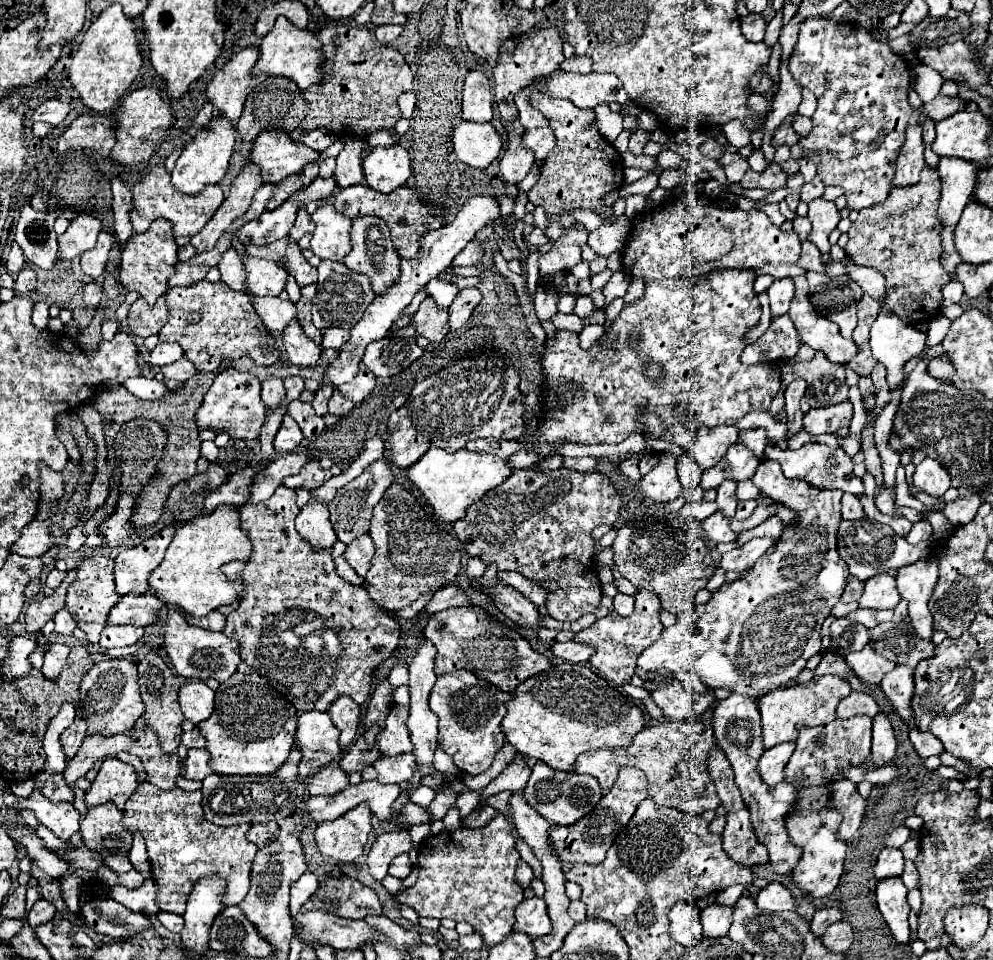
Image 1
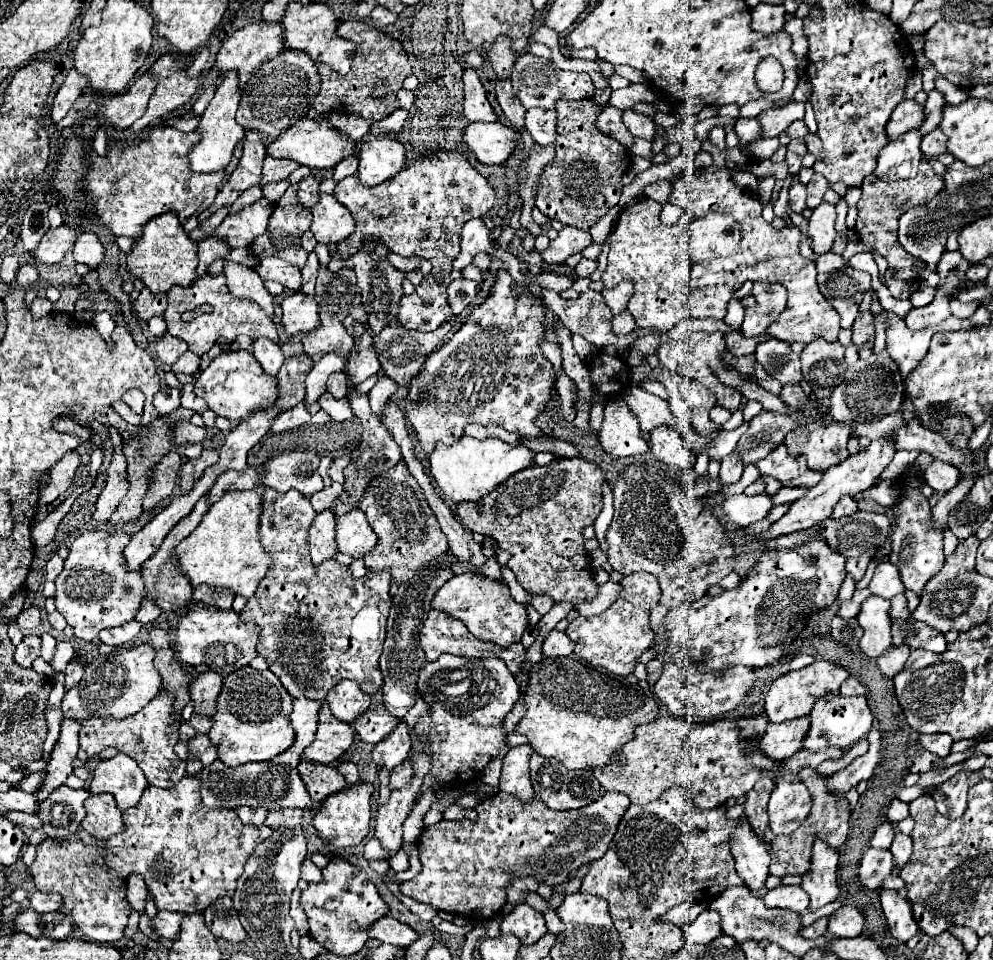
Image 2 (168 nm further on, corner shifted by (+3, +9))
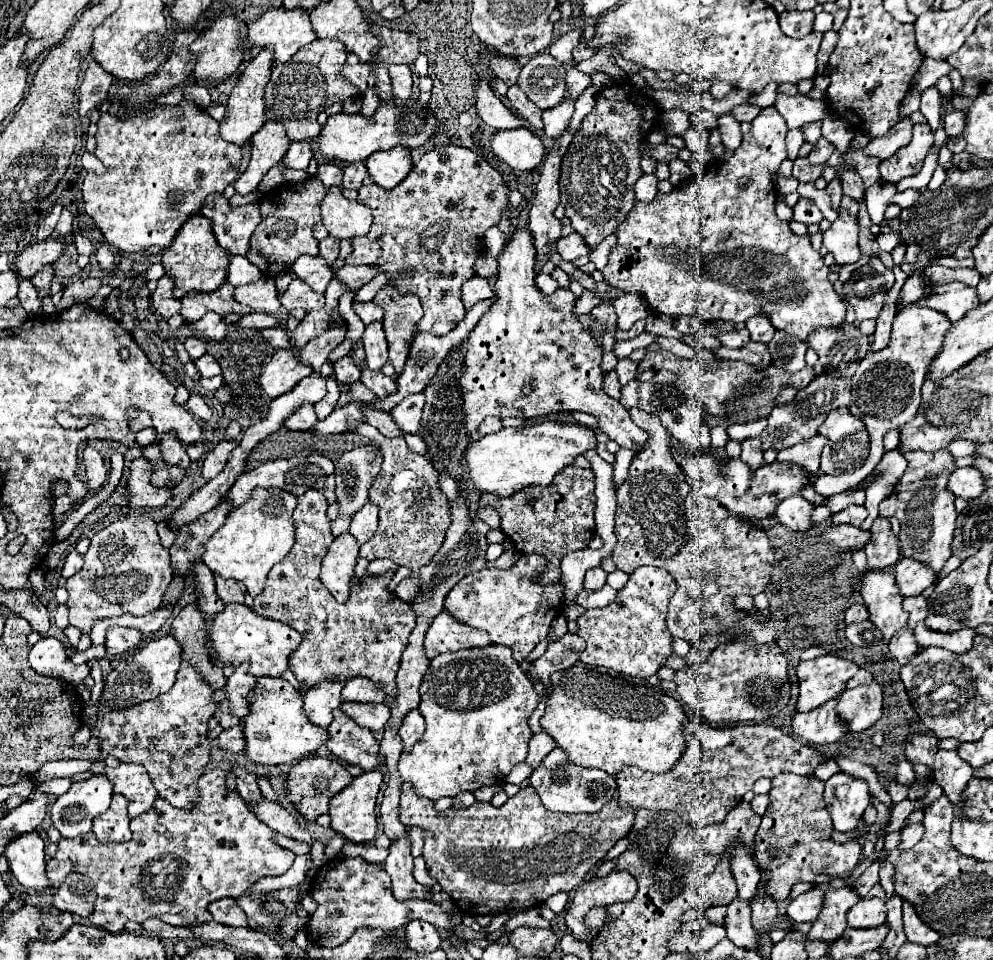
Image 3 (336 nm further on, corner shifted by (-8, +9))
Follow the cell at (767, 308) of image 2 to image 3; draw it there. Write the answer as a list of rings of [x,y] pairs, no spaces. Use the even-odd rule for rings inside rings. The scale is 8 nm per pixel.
[[[762,314],[758,316],[752,316],[748,322],[746,322],[746,330],[750,332],[750,340],[754,342],[762,342],[762,344],[768,344],[774,336],[774,326],[770,324],[770,320]]]

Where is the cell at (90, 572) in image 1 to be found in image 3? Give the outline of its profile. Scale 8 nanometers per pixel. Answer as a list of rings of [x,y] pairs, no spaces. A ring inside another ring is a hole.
[[[148,514],[130,516],[130,518],[122,518],[114,522],[112,526],[100,530],[98,536],[92,540],[88,552],[84,554],[84,568],[66,580],[66,590],[70,594],[68,598],[70,624],[76,626],[78,630],[90,632],[94,626],[94,620],[98,618],[112,618],[126,612],[134,616],[144,616],[148,612],[154,612],[162,602],[162,594],[170,584],[172,572],[174,570],[170,566],[170,554],[160,544],[156,522]]]

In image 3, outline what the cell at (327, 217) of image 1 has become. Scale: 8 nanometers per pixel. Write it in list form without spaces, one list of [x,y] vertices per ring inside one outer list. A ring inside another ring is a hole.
[[[332,186],[322,200],[322,222],[334,238],[364,236],[372,224],[372,212],[358,200],[348,200],[342,188]]]

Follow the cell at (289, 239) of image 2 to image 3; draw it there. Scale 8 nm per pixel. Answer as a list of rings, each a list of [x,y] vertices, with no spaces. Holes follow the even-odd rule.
[[[312,176],[308,180],[302,180],[298,184],[282,182],[272,192],[258,198],[258,208],[262,212],[262,222],[256,228],[256,234],[252,234],[252,242],[248,248],[246,258],[260,268],[264,276],[278,276],[292,268],[292,262],[296,262],[298,256],[318,254],[318,240],[312,236],[312,226],[322,220],[320,216],[320,200],[326,196],[324,184]]]

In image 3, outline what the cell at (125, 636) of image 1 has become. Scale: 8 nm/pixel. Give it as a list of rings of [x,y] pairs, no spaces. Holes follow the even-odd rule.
[[[110,626],[106,630],[106,652],[110,656],[120,654],[124,650],[134,648],[140,642],[140,632],[132,628],[122,628],[122,626]]]

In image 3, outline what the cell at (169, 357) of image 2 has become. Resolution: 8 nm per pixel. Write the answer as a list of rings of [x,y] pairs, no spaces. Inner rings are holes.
[[[188,338],[184,342],[184,346],[186,346],[186,352],[190,354],[192,360],[196,360],[196,358],[206,354],[206,342],[204,342],[204,338]]]

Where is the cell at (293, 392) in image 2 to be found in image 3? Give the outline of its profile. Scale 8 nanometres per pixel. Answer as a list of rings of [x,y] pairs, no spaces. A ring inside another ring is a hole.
[[[334,322],[324,334],[310,340],[304,348],[300,348],[300,362],[320,372],[320,366],[326,362],[330,350],[334,350],[346,336],[346,322]]]

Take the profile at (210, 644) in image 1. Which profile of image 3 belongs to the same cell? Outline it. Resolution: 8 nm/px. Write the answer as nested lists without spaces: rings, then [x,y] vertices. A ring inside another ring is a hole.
[[[228,604],[224,612],[212,620],[212,646],[216,650],[218,664],[238,668],[242,662],[250,662],[250,674],[280,678],[288,670],[290,654],[300,646],[302,636],[288,624],[262,618],[254,614],[246,604]]]

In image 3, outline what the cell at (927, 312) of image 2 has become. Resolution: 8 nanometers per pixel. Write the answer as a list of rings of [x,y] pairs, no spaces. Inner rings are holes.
[[[908,306],[896,314],[892,338],[886,350],[868,352],[860,362],[856,374],[852,376],[852,402],[850,412],[856,414],[868,428],[870,434],[870,456],[866,464],[846,476],[826,476],[820,474],[814,482],[814,490],[822,496],[834,496],[848,488],[858,486],[874,470],[874,466],[882,460],[884,444],[882,438],[888,430],[900,430],[906,422],[916,416],[920,406],[920,388],[928,372],[928,364],[942,350],[944,334],[950,328],[950,320],[942,312],[926,307]]]

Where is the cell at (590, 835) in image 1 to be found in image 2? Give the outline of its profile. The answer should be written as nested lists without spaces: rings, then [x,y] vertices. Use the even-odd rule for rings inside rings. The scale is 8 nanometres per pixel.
[[[499,792],[497,796],[485,798],[475,808],[475,822],[467,818],[455,822],[441,820],[423,830],[417,846],[423,868],[413,880],[399,884],[401,894],[431,904],[437,910],[489,920],[497,916],[507,902],[507,882],[513,876],[529,874],[529,862],[537,862],[537,856],[541,856],[541,880],[551,886],[567,880],[579,866],[599,860],[607,852],[629,804],[625,794],[605,792],[585,808],[555,812],[539,798],[523,804],[517,802],[515,796]]]

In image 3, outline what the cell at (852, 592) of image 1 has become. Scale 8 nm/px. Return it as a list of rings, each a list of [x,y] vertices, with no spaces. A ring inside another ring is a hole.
[[[876,518],[870,528],[870,540],[864,546],[868,556],[868,568],[884,570],[894,566],[900,560],[900,544],[898,538],[890,530],[888,518]]]

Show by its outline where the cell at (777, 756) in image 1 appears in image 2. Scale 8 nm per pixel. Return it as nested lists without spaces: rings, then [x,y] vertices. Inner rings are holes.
[[[809,716],[771,724],[767,726],[767,732],[761,740],[761,750],[771,760],[785,760],[793,756],[797,750],[801,750],[801,738],[809,730]]]

